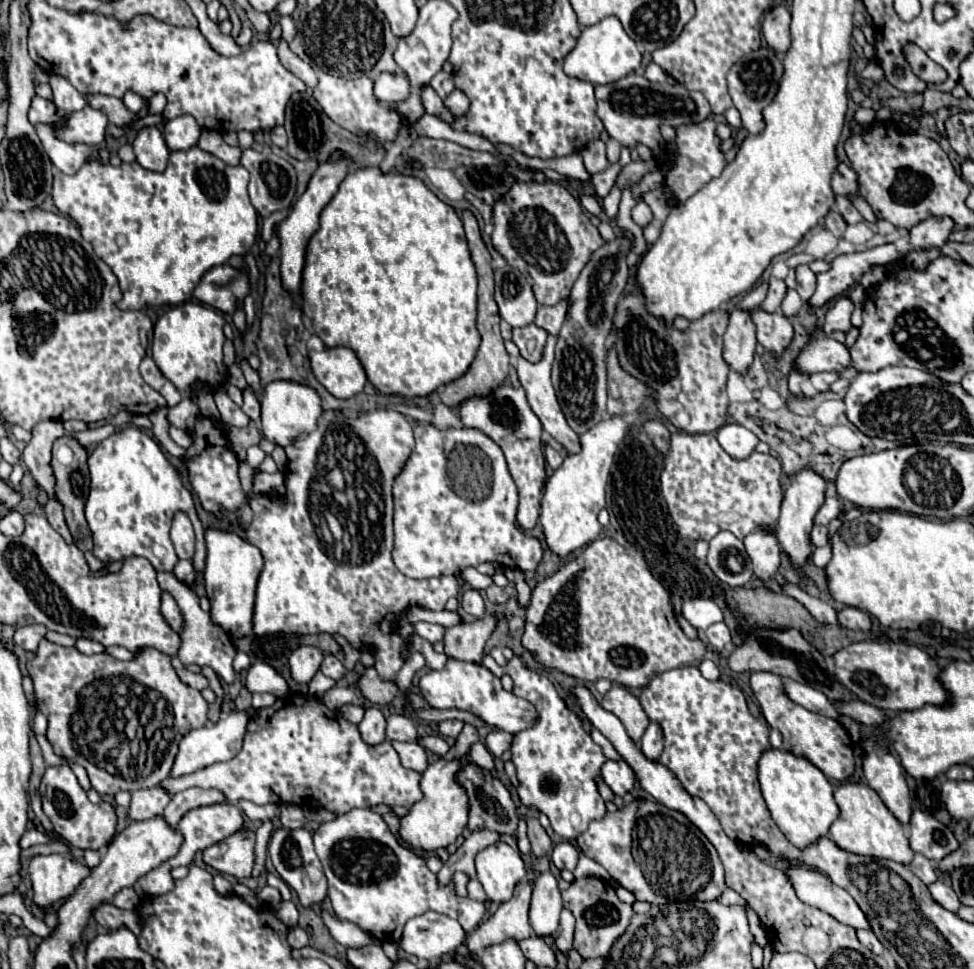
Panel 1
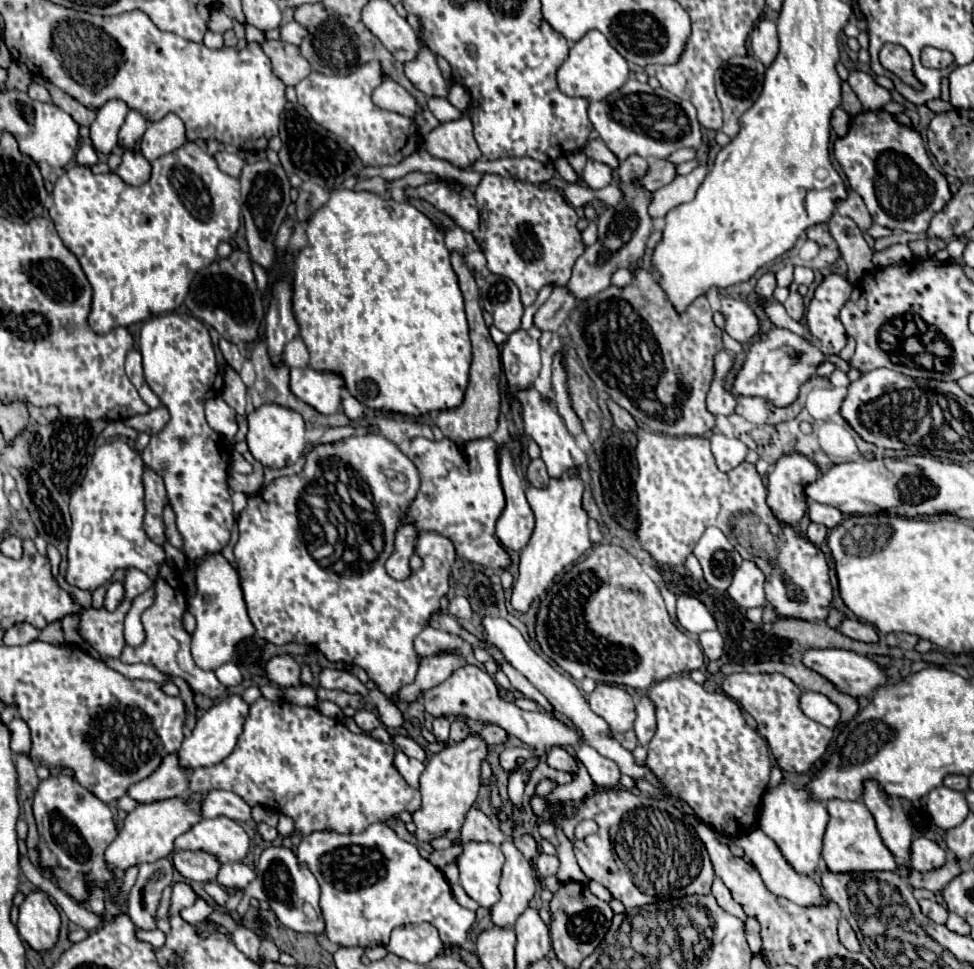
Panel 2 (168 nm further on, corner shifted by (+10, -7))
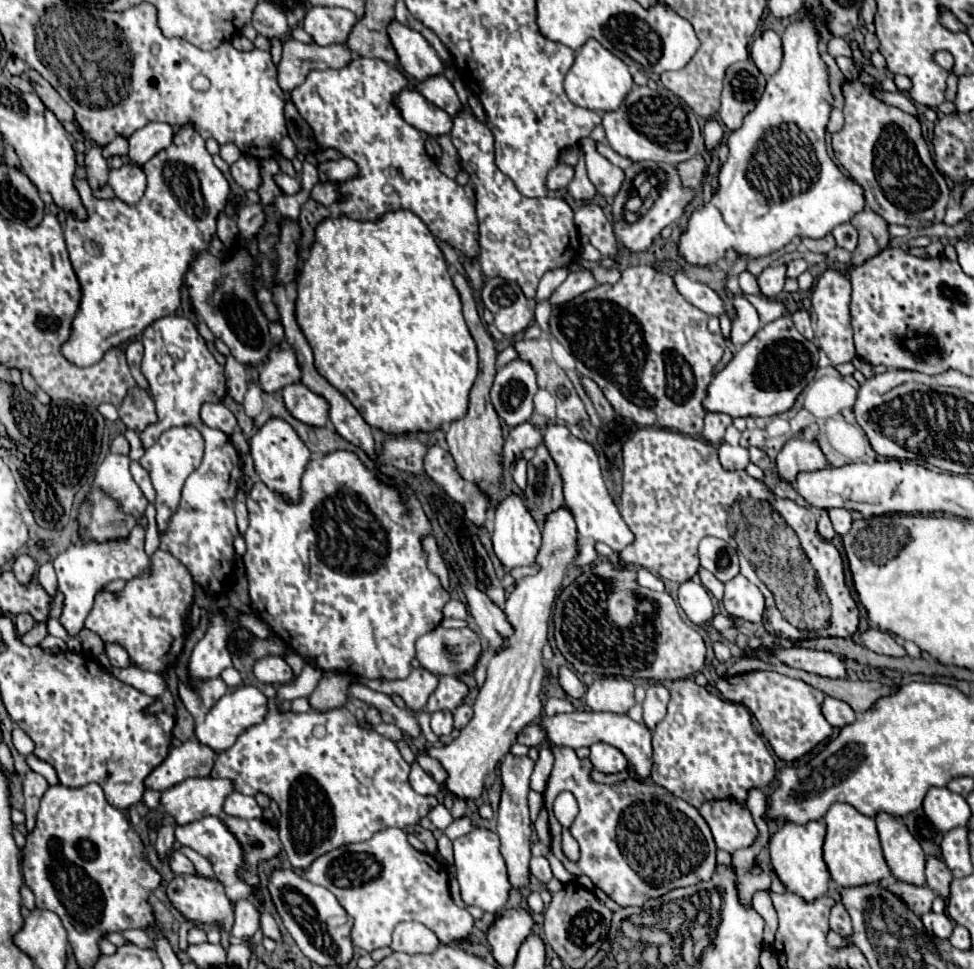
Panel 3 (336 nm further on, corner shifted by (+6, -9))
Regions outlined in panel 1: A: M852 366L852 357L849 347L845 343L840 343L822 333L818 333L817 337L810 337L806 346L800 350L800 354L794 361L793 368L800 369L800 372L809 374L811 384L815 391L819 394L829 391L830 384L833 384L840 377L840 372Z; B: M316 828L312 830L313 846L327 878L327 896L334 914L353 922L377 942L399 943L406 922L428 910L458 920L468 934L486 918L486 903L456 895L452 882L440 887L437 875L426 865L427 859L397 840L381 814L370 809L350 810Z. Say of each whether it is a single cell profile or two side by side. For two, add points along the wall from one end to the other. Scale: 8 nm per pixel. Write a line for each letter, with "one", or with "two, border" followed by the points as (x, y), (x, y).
A: two, border (839, 372), (822, 370), (814, 371), (809, 375)
B: one

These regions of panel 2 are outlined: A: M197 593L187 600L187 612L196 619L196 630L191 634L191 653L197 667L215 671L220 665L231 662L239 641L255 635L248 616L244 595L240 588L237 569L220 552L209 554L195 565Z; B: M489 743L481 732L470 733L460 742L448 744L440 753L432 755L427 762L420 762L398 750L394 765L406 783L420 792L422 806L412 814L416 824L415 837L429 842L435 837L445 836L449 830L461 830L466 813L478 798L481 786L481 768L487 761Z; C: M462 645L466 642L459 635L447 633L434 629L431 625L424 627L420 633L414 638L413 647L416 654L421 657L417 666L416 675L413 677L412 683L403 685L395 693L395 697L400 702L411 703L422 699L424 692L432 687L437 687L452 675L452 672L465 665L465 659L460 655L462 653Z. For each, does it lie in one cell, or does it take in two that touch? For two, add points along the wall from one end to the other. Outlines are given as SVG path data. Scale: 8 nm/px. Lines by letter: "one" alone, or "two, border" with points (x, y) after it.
A: one
B: two, border (425, 762), (424, 769), (418, 779), (419, 789)
C: two, border (459, 655), (441, 652), (438, 655), (421, 658)

